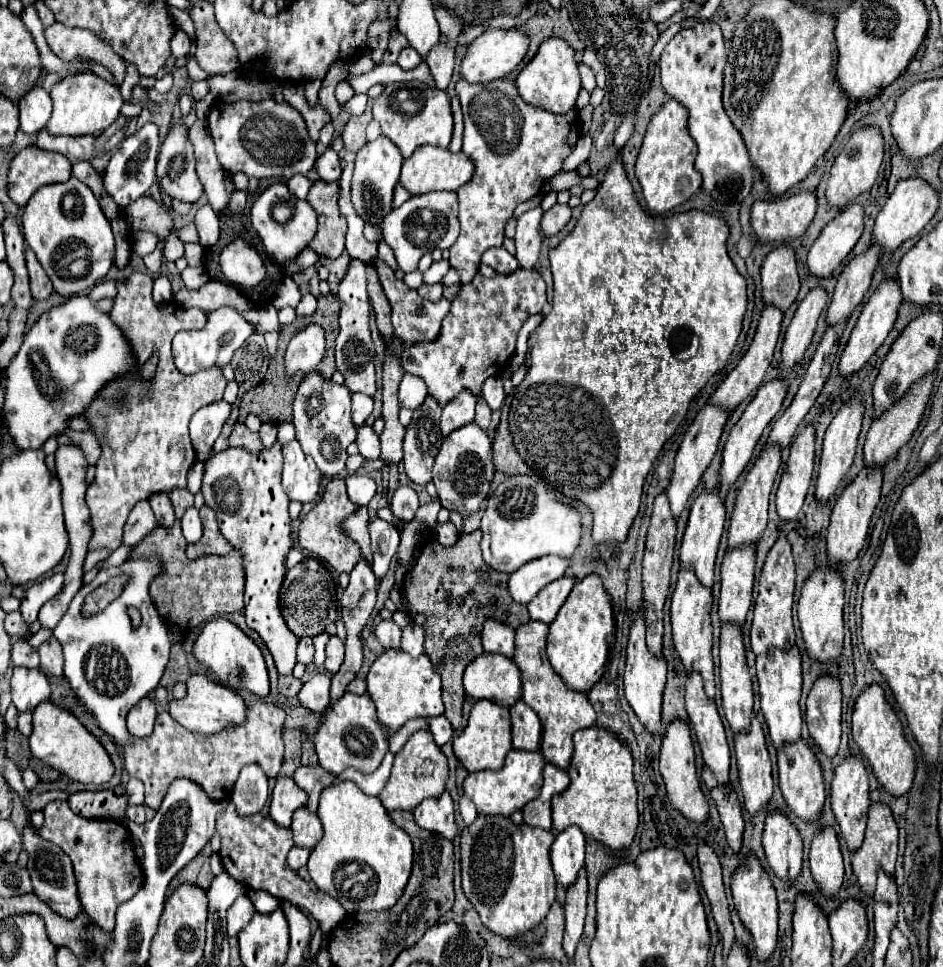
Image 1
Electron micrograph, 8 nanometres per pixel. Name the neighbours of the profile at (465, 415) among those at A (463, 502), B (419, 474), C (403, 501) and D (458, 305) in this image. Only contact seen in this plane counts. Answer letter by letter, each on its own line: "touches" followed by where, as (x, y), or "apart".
A: touches (458, 428)
B: touches (439, 422)
C: apart
D: touches (459, 392)

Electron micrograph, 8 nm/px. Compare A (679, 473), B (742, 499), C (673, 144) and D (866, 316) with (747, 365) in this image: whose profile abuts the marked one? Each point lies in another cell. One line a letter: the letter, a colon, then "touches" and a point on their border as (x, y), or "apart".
A: touches (719, 408)
B: apart
C: apart
D: apart

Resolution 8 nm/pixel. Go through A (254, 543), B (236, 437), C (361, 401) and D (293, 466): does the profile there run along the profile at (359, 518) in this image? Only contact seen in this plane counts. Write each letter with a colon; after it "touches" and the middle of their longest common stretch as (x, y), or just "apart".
A: apart
B: apart
C: apart
D: apart

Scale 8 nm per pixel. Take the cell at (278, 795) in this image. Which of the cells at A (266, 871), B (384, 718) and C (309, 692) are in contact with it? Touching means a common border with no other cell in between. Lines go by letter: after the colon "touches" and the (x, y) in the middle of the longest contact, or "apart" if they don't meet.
A: touches (277, 824)
B: apart
C: apart

